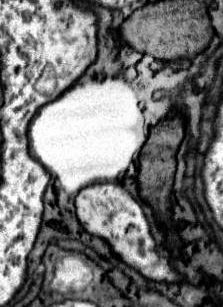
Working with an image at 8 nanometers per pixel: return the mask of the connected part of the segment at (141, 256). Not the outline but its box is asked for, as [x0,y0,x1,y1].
[76,183,184,283]

